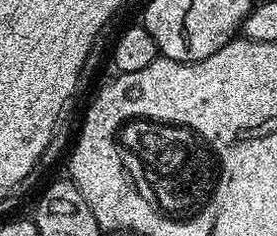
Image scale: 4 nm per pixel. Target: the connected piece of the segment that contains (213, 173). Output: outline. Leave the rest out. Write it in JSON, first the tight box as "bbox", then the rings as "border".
{"bbox":[118,114,223,218],"border":[[[135,114],[118,121],[122,124],[122,140],[126,140],[126,144],[130,144],[130,148],[134,148],[134,152],[142,152],[142,160],[146,160],[146,168],[150,168],[150,178],[148,181],[154,180],[154,186],[150,189],[153,192],[153,199],[158,201],[159,207],[167,214],[173,214],[178,218],[189,218],[195,215],[201,215],[210,208],[213,203],[213,196],[217,196],[218,188],[223,178],[223,162],[218,150],[210,139],[194,125],[186,124],[185,121],[166,119],[153,115]]]}

